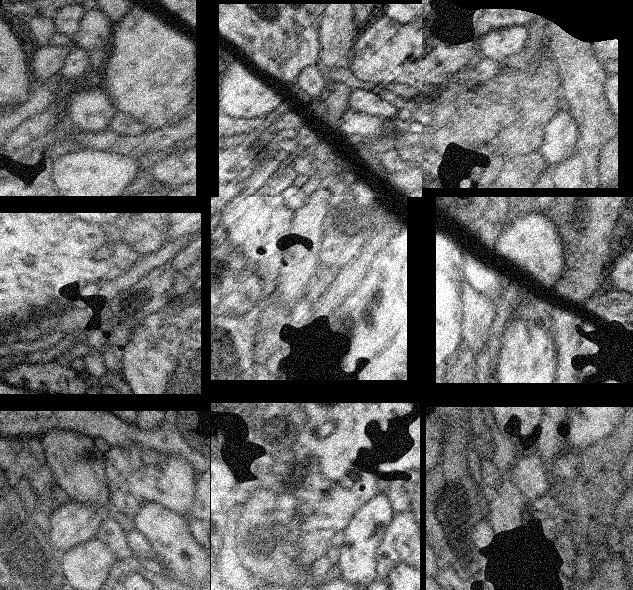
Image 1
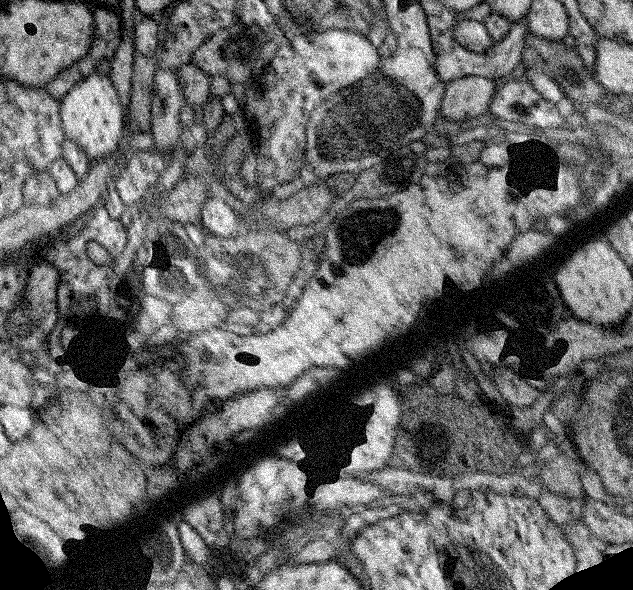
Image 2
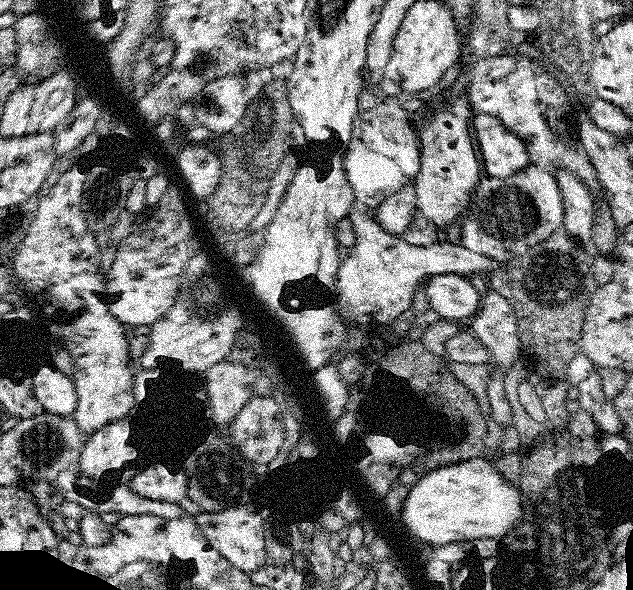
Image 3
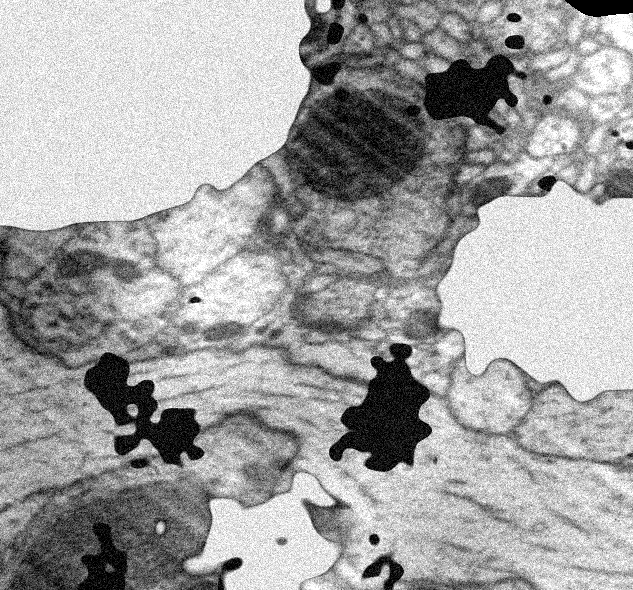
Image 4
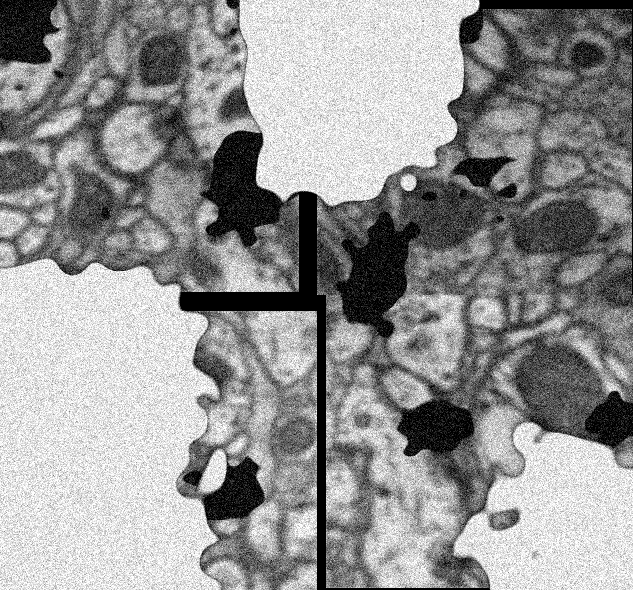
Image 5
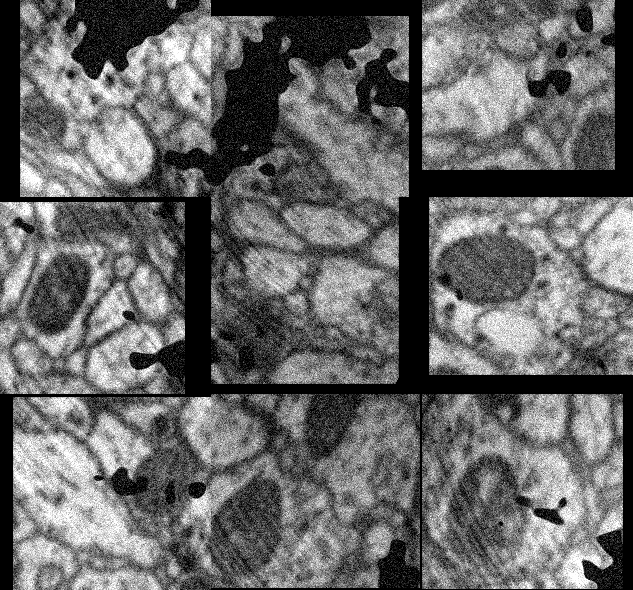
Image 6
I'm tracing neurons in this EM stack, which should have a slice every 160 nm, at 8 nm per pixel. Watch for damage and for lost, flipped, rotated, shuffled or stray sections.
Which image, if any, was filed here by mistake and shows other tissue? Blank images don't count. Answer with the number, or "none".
4

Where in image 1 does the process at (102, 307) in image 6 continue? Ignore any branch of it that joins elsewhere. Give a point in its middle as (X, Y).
(89, 109)

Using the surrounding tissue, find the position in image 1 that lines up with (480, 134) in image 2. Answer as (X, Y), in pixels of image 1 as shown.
(241, 509)

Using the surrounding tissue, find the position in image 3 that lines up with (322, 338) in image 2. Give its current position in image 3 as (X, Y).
(325, 190)

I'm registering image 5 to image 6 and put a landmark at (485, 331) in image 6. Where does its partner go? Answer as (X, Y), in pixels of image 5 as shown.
(491, 405)

